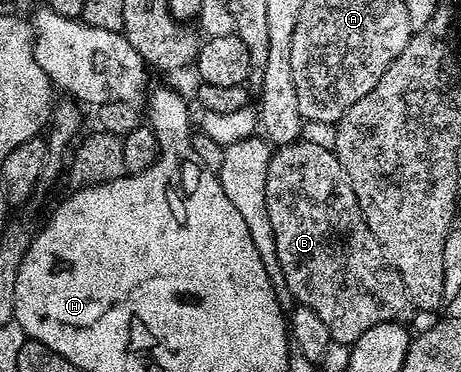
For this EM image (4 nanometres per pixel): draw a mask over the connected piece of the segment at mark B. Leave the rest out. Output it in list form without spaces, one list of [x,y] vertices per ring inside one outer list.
[[[303,140],[279,146],[272,154],[270,167],[266,167],[266,215],[270,215],[278,263],[292,301],[312,309],[326,323],[326,331],[330,331],[333,341],[351,347],[378,323],[409,320],[408,312],[413,312],[414,306],[402,283],[402,275],[384,263],[377,269],[372,266],[372,253],[380,253],[380,244],[374,239],[358,207],[354,187],[350,187],[350,179],[333,150]]]

